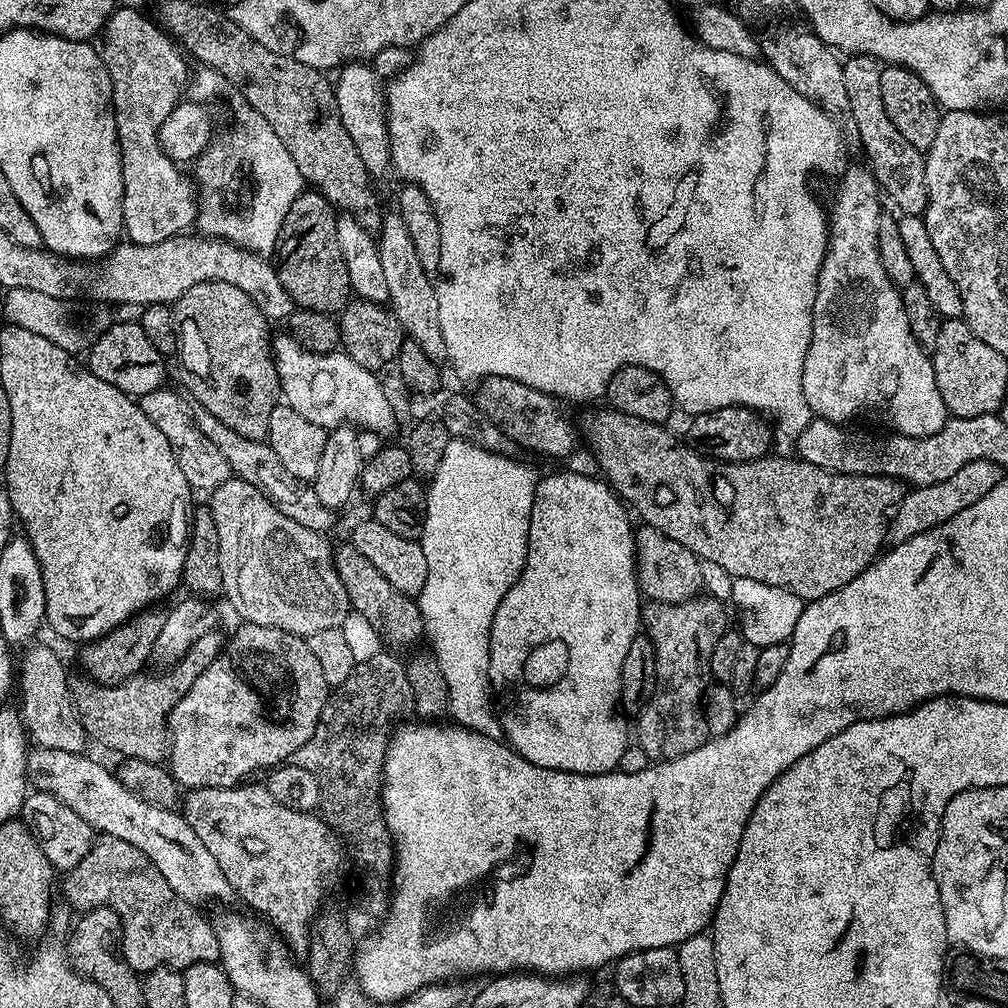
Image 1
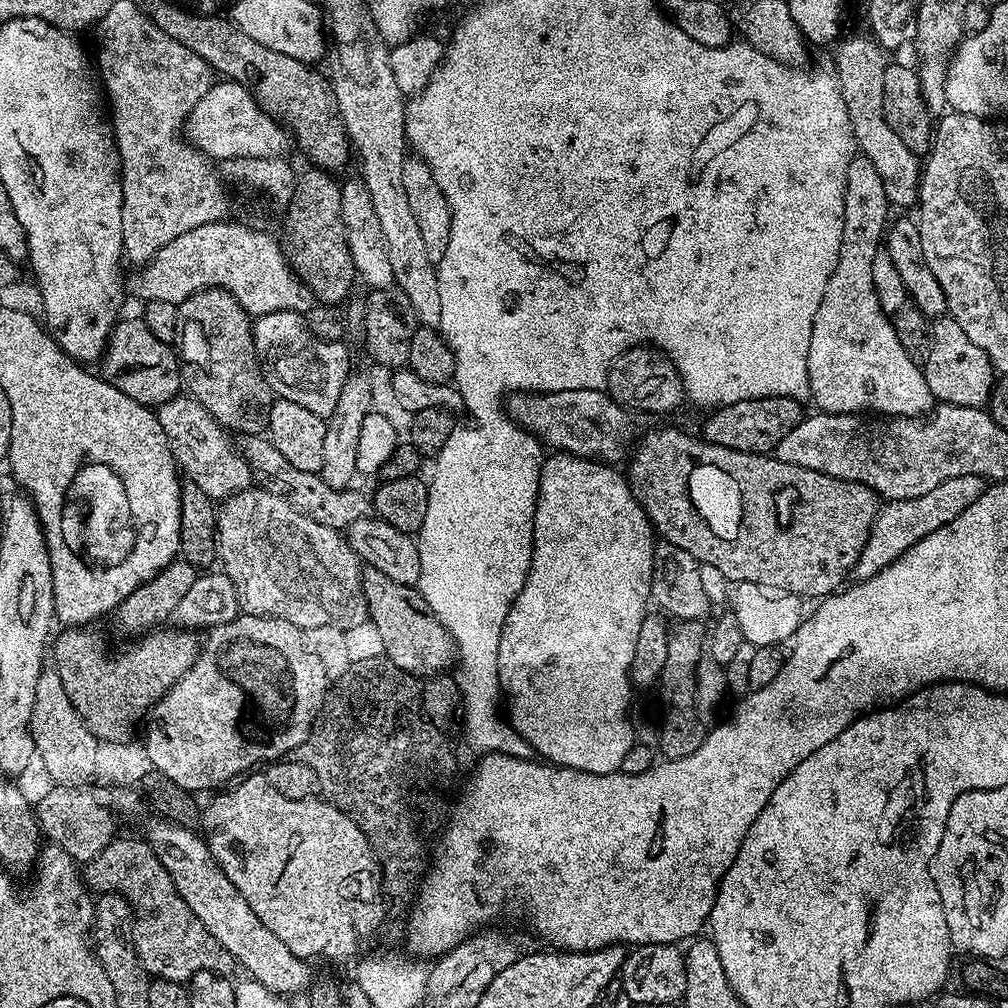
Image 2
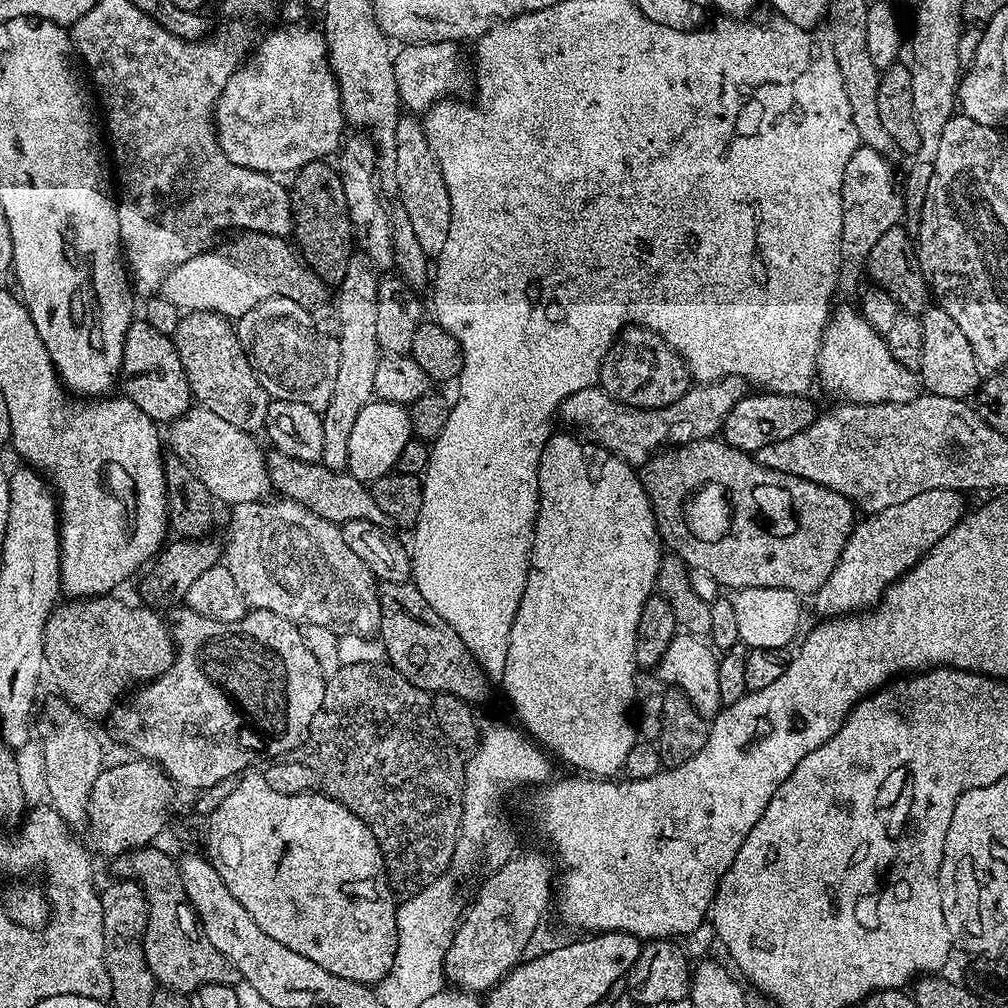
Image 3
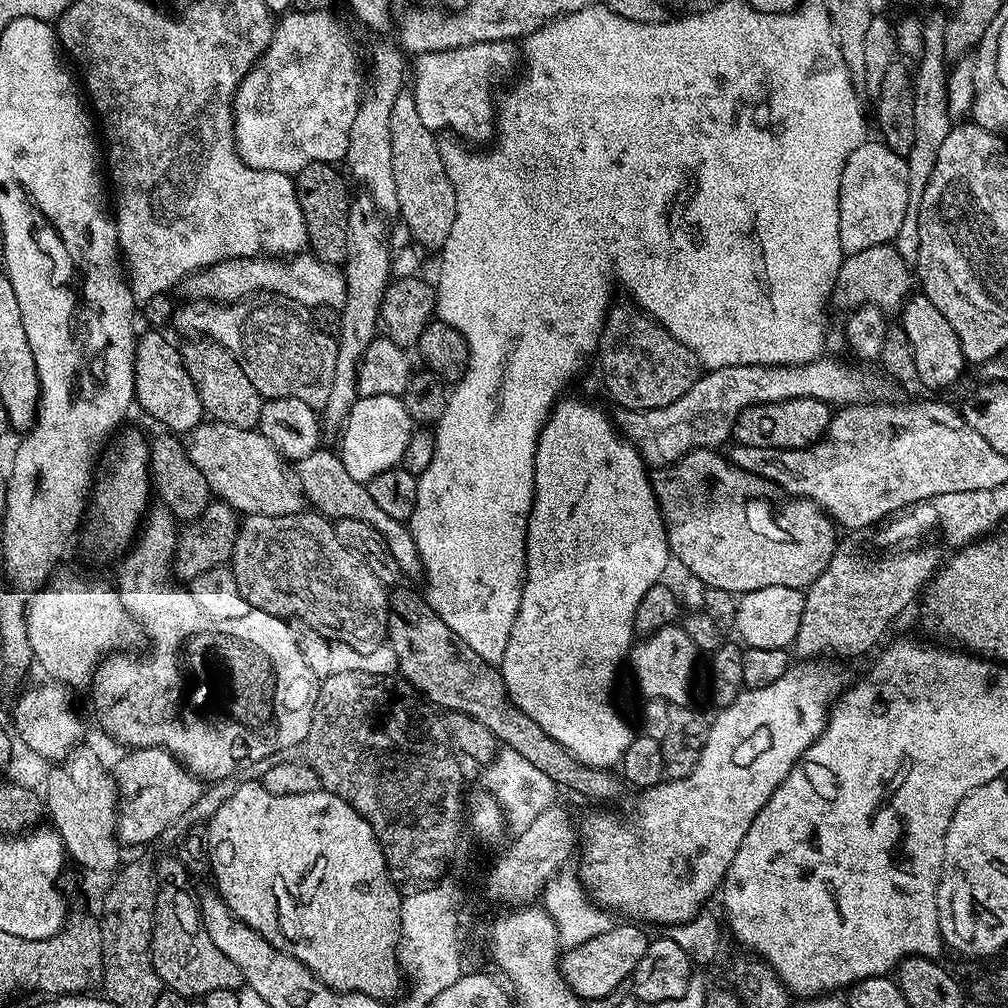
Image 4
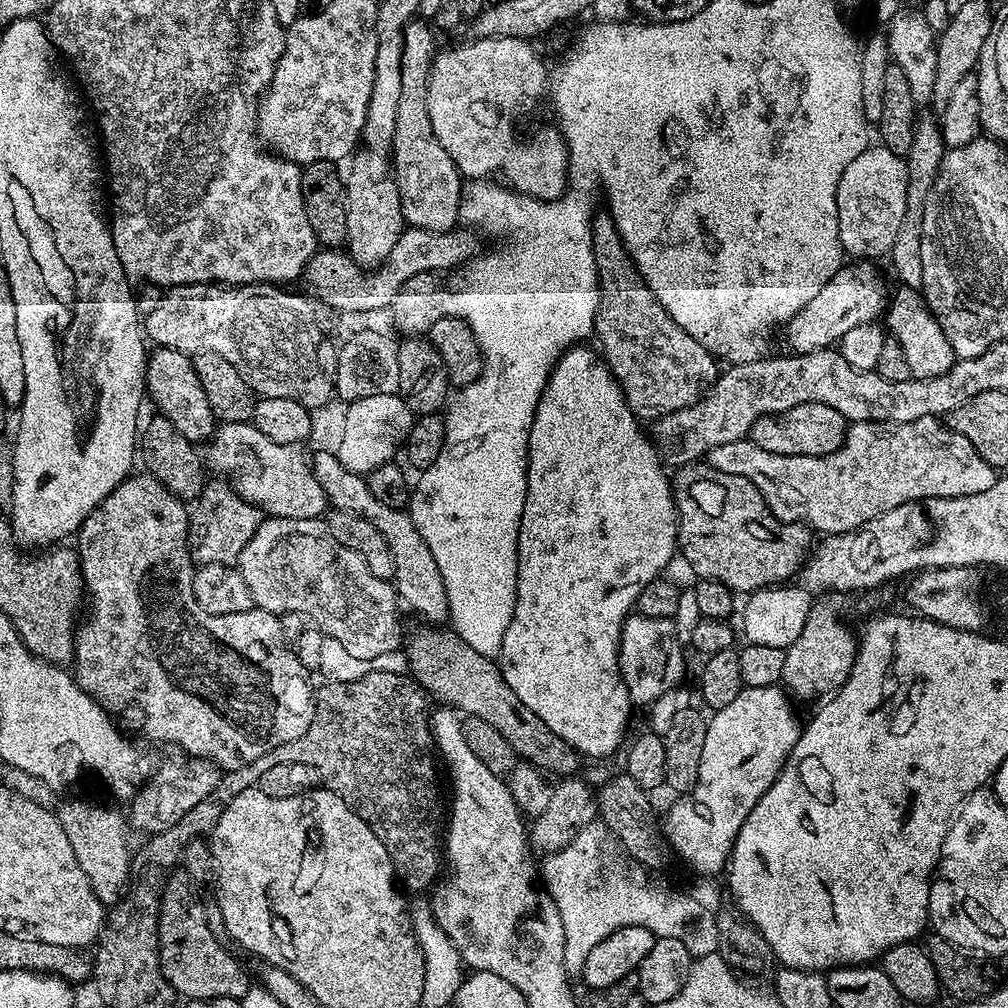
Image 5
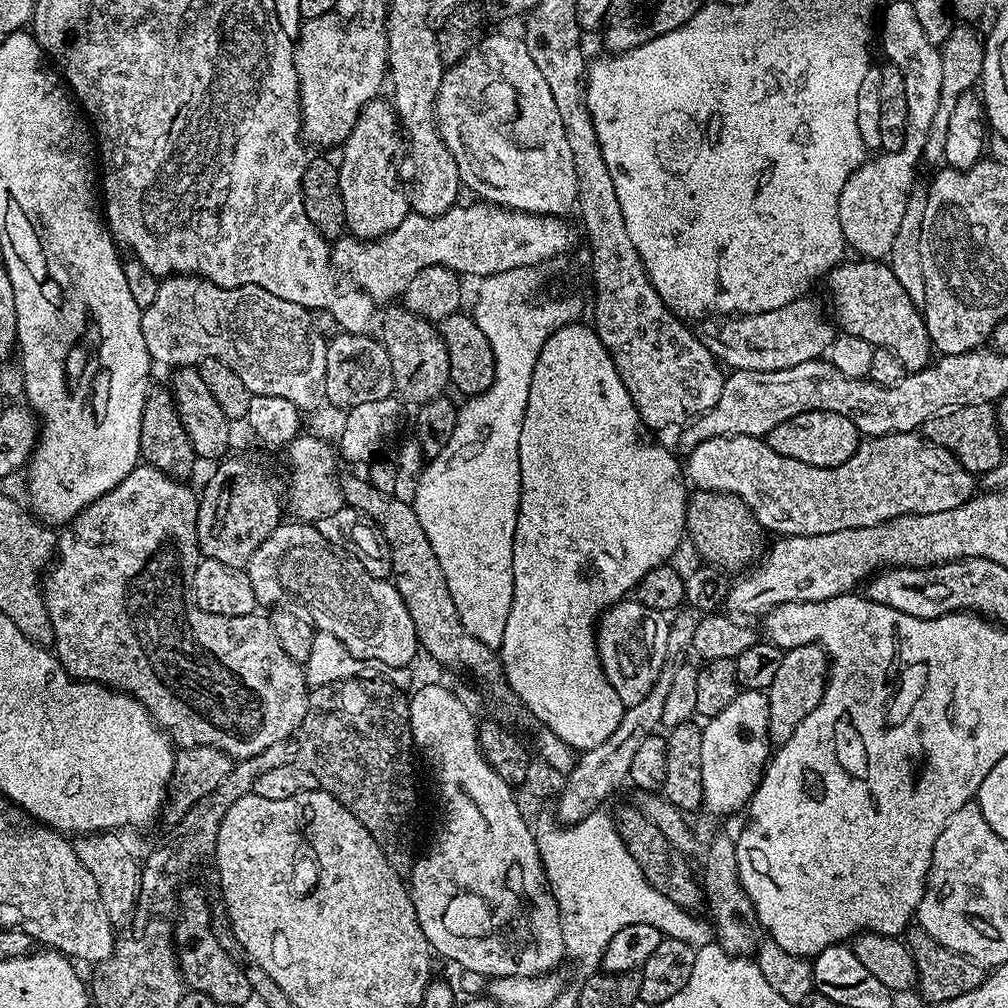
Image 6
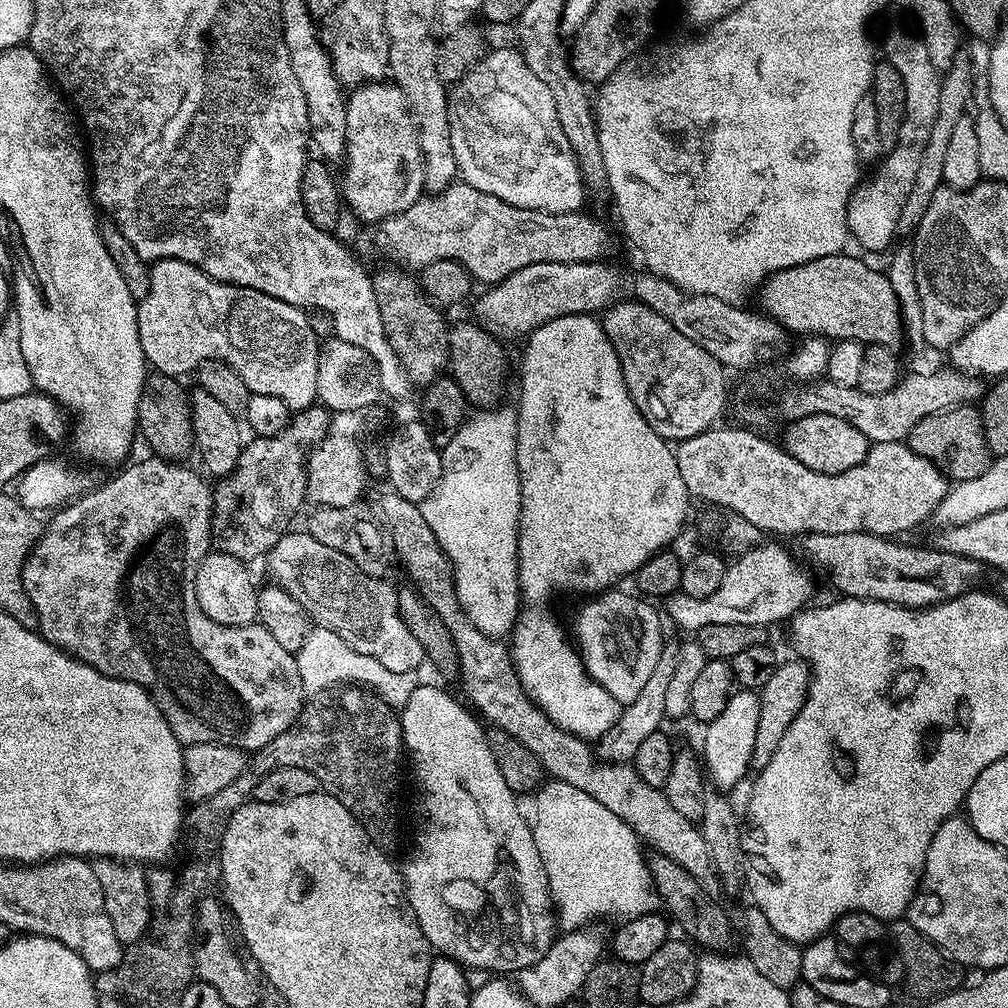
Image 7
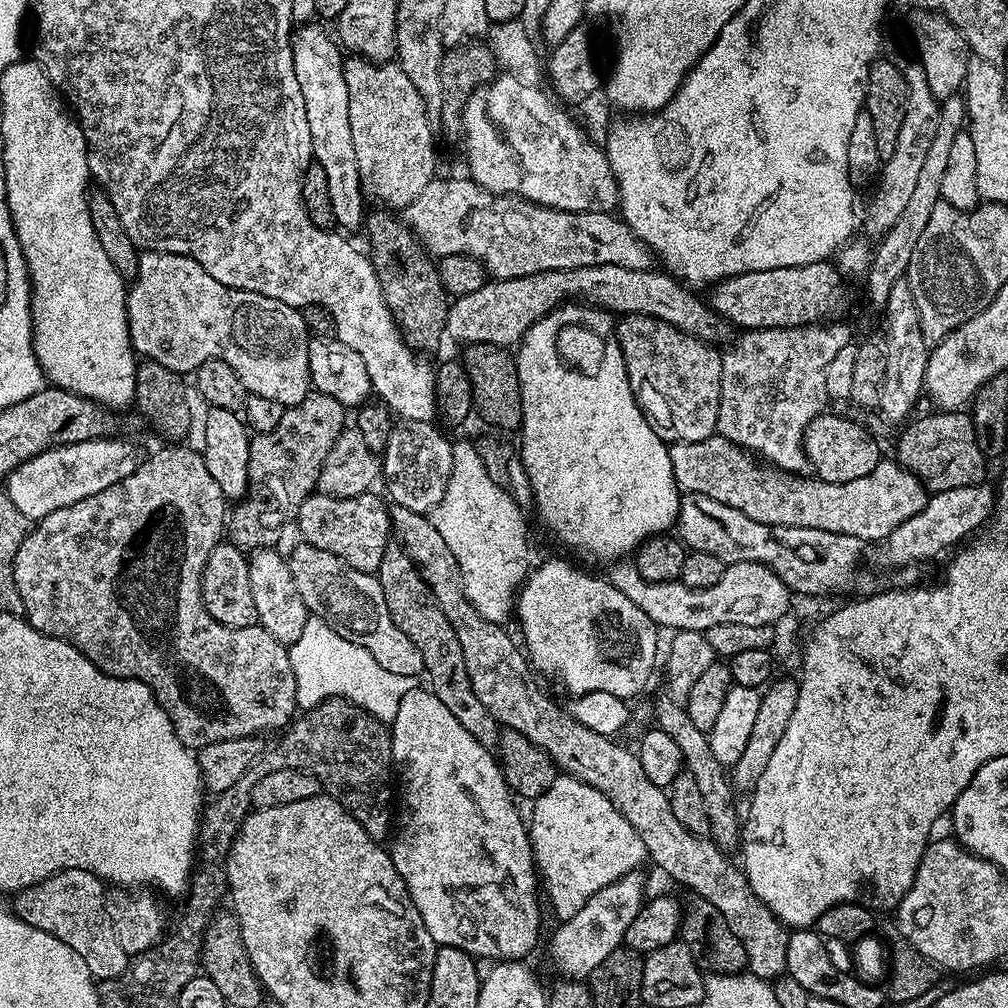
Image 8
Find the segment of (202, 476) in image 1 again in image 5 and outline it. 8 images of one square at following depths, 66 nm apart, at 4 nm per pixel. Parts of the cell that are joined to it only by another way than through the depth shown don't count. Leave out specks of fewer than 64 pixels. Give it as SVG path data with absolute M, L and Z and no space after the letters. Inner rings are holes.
M251 422L246 424L225 424L221 423L217 427L216 431L212 433L212 439L207 441L206 448L208 448L208 456L206 452L206 464L209 469L212 468L217 477L226 478L228 483L231 484L234 491L237 492L246 502L250 502L259 508L261 513L267 514L268 516L277 516L278 518L310 518L315 520L325 515L326 509L329 507L328 499L326 494L322 490L322 486L318 482L318 478L312 473L312 462L309 453L304 453L305 450L301 445L298 444L279 444L274 442L270 438L266 438L266 434L262 434L262 430L258 430L253 426Z

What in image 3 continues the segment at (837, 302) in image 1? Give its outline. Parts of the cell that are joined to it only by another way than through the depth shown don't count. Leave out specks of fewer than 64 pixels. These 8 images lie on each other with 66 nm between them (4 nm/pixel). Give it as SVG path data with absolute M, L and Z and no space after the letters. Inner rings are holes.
M861 147L858 150L854 150L854 154L850 154L850 162L846 162L846 174L842 178L842 210L844 211L844 221L842 222L842 238L840 239L841 249L845 253L848 252L852 256L860 256L860 258L867 257L868 252L874 246L874 242L878 242L878 238L882 238L882 234L886 234L886 230L897 227L901 223L904 216L904 198L901 189L898 187L898 180L896 184L896 176L892 173L893 161L889 157L878 154L872 148ZM833 307L820 339L815 379L826 391L833 392L840 396L836 398L850 404L901 404L910 402L918 394L917 373L906 370L906 366L902 366L902 362L894 358L887 339L876 332L874 326L870 326L870 322L866 322L866 318L855 307Z

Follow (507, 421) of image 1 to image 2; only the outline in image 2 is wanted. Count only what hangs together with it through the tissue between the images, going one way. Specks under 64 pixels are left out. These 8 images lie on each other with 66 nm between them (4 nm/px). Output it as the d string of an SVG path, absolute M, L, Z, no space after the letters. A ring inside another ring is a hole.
M598 388L512 394L507 397L507 404L507 419L535 436L553 453L569 452L572 456L599 458L604 462L623 461L638 440L637 417L616 403L607 391Z

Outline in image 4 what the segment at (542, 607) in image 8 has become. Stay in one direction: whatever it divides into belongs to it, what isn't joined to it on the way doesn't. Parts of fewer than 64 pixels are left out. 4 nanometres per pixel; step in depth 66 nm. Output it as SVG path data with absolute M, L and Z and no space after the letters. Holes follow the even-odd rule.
M679 623L667 624L665 628L651 632L630 649L632 676L636 679L636 688L649 700L665 700L669 705L687 705L688 687L692 684L692 667L696 664L698 649L690 642L690 634Z

